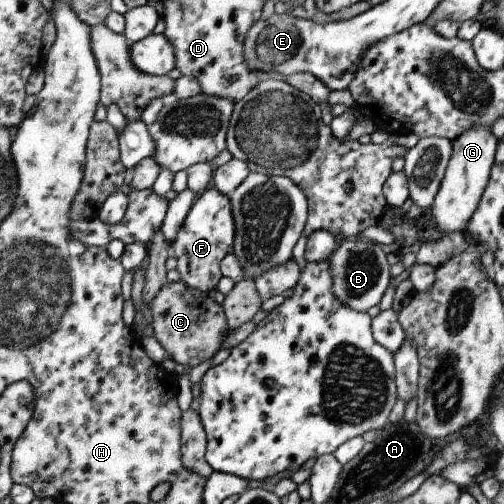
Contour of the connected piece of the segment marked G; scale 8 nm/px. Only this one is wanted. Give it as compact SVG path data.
M475 126L468 128L451 142L451 156L430 206L433 220L443 235L450 232L463 232L465 223L478 206L485 188L498 140L493 136L491 128Z

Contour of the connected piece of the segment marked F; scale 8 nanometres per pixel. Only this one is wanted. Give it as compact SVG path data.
M215 187L205 189L193 201L184 216L183 224L176 230L176 237L170 244L170 254L175 257L179 278L189 288L204 293L215 290L220 279L220 260L232 252L234 222L228 195L221 194Z

